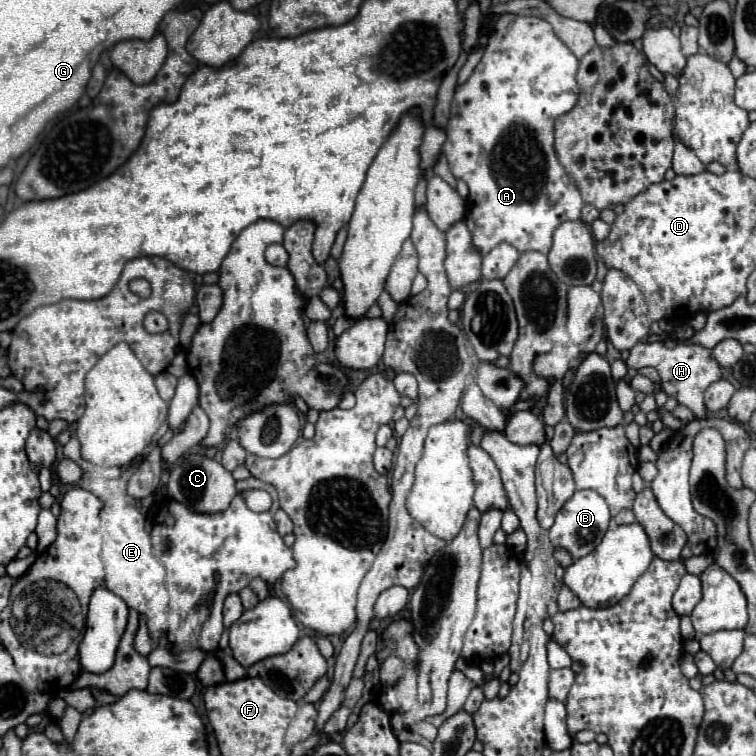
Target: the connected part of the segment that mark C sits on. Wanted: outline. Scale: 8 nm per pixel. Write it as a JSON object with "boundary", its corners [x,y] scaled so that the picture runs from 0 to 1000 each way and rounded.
{"boundary":[[[254,601],[254,603],[243,606],[238,614],[233,614],[225,622],[225,632],[222,632],[220,643],[222,643],[222,656],[228,661],[233,661],[265,680],[296,677],[312,653],[307,627],[302,622],[296,622],[296,616],[291,611],[270,606],[265,601]]]}

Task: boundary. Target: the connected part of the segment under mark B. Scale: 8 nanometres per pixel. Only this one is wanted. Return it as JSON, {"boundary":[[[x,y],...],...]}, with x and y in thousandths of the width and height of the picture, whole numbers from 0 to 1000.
{"boundary":[[[762,648],[759,656],[746,667],[741,680],[735,680],[733,696],[725,701],[725,712],[733,725],[749,725],[759,738],[780,733],[799,712],[807,693],[807,675],[802,661],[786,648]]]}

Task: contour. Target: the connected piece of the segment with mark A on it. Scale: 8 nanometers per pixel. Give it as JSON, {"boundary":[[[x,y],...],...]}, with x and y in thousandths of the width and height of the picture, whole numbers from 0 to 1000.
{"boundary":[[[664,19],[653,32],[653,42],[648,45],[648,56],[627,98],[611,114],[603,114],[598,151],[590,164],[593,183],[587,190],[587,206],[593,209],[598,230],[611,235],[622,249],[614,288],[624,307],[624,317],[614,294],[606,294],[590,307],[593,339],[587,352],[601,384],[635,368],[635,339],[646,336],[661,320],[677,323],[688,336],[701,331],[725,336],[735,299],[749,291],[767,288],[772,265],[733,201],[733,156],[751,151],[765,132],[762,95],[762,74],[735,50],[725,29],[701,21]]]}

